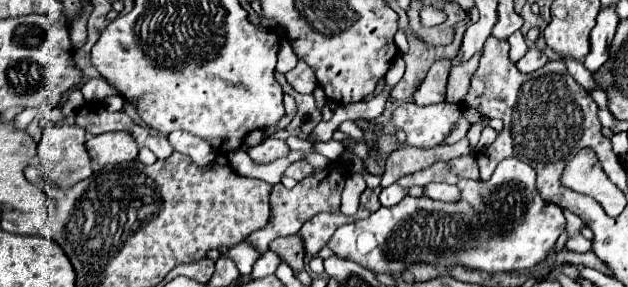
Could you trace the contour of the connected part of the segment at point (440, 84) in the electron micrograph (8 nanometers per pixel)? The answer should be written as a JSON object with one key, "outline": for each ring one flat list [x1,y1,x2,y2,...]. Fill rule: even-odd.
{"outline":[[447,58,435,62,427,74,427,78,423,80,423,84,417,88,417,92,413,94,413,100,421,106,425,104,435,104,445,100,445,86,447,86,447,76,449,76,449,66,447,66]]}

